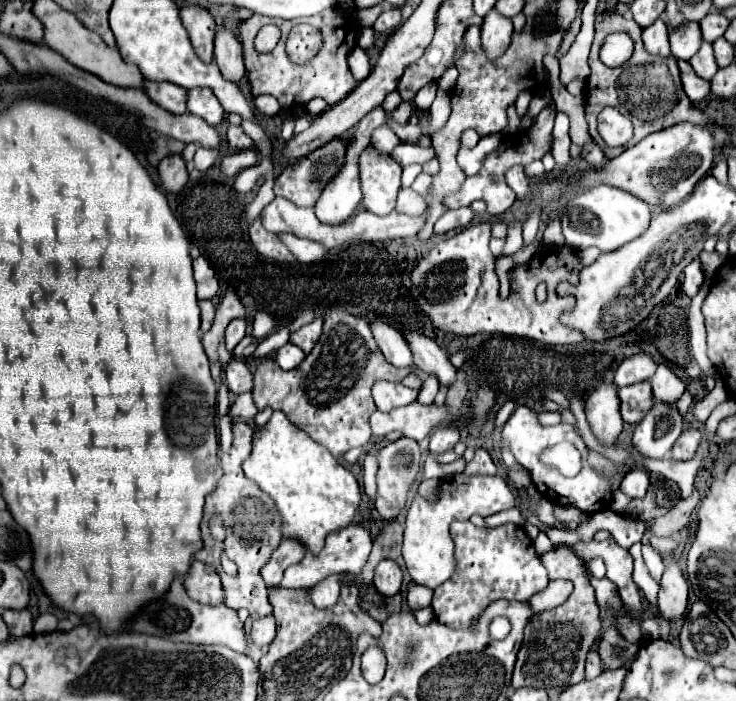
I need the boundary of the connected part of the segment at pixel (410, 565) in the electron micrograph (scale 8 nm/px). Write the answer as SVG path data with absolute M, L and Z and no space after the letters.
M455 474L441 480L439 498L427 502L421 496L415 496L407 512L405 542L403 542L403 560L407 572L415 584L435 590L453 574L453 540L449 536L449 524L453 520L469 520L471 514L491 516L501 510L515 506L515 496L511 494L507 482L501 476L467 476Z

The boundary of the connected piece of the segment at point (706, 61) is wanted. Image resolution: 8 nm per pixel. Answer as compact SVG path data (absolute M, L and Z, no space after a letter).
M703 42L701 48L699 48L699 54L695 54L695 58L689 60L689 64L693 66L695 74L705 78L705 80L711 80L715 70L719 68L715 58L713 58L713 46L709 42Z

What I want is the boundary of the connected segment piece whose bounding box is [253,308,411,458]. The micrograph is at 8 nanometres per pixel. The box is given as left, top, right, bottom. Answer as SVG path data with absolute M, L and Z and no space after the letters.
M333 308L325 314L321 340L301 366L285 372L271 358L259 362L253 382L253 400L259 410L265 406L281 410L295 426L339 458L355 446L365 446L371 438L369 416L377 409L371 392L373 382L379 378L397 378L397 382L401 382L409 372L411 368L399 370L385 360L367 320Z

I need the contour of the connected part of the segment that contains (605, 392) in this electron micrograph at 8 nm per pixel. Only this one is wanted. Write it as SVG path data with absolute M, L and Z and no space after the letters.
M597 386L585 398L585 414L595 438L599 438L603 446L613 446L623 432L623 418L619 414L619 396L615 386Z

